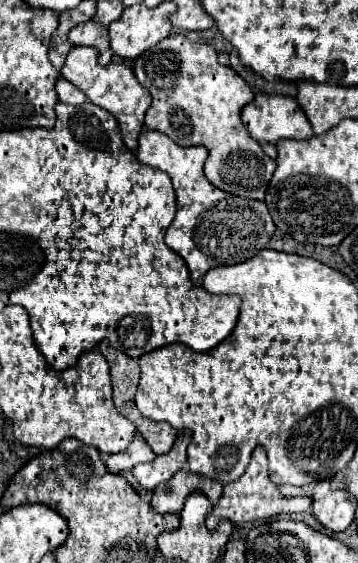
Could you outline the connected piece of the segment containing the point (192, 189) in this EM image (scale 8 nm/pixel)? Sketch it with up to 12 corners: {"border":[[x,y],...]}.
{"border":[[142,130],[136,158],[172,178],[164,242],[200,286],[276,230],[266,204],[212,186],[204,146]]}

